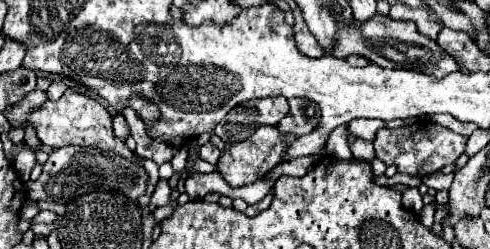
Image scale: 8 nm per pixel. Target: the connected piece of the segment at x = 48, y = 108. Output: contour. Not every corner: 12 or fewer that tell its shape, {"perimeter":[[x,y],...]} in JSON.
{"perimeter":[[67,88],[31,110],[27,122],[45,146],[99,146],[129,160],[113,136],[109,110]]}

